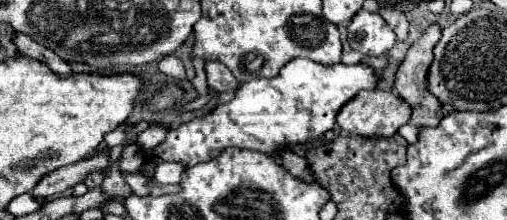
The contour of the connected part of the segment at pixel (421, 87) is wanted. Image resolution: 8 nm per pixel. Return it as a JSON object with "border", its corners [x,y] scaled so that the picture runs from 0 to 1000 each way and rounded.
{"border":[[[864,114],[844,123],[844,141],[828,168],[828,186],[809,214],[809,232],[805,232],[797,286],[789,295],[785,341],[781,341],[781,386],[777,386],[777,395],[781,395],[785,432],[813,486],[813,559],[817,559],[821,577],[860,577],[860,568],[868,559],[868,541],[876,532],[876,514],[872,514],[872,468],[844,414],[844,386],[840,386],[840,377],[844,377],[844,368],[840,368],[840,350],[844,350],[844,305],[852,295],[852,223],[856,223],[856,205],[864,195],[868,159],[872,159],[872,141],[868,141]]]}

